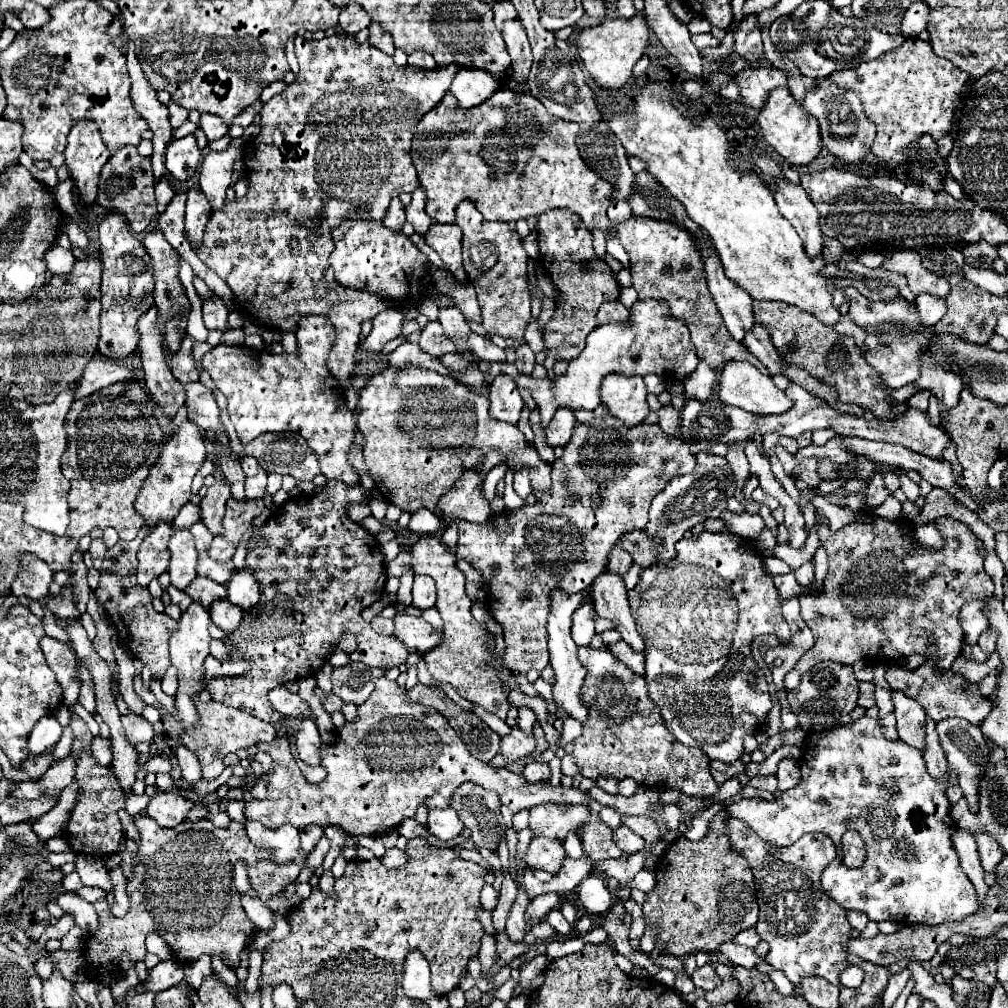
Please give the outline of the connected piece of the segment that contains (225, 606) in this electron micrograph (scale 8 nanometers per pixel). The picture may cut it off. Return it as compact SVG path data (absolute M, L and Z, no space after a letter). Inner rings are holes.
M215 599L215 603L211 603L209 607L209 615L219 629L223 629L225 633L231 633L235 631L235 627L239 627L243 609L239 605L229 603L227 599Z

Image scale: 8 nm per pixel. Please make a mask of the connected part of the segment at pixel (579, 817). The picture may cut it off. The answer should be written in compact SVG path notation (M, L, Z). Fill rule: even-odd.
M541 803L529 809L529 829L535 837L565 841L569 831L583 827L589 819L589 809L583 805Z

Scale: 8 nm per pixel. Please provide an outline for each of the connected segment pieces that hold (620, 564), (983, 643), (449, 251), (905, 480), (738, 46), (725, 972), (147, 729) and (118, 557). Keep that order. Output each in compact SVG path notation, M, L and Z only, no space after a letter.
M617 543L617 545L611 549L611 555L609 555L609 569L615 571L615 573L619 573L621 577L625 577L625 573L627 573L629 567L631 567L631 563L629 563L627 551L623 551L623 549L619 547L619 543Z
M987 629L987 633L981 633L981 637L979 637L979 647L987 653L987 655L991 655L993 651L995 651L995 637L997 633L995 631L991 631L991 629Z
M433 223L425 235L425 243L439 253L439 257L443 259L447 271L455 277L455 281L467 283L469 279L461 263L461 237L463 235L455 223L449 225Z
M899 473L899 479L901 479L901 489L903 489L903 493L907 495L907 499L909 499L909 501L917 501L917 499L921 497L919 485L913 483L905 473Z
M755 15L747 17L737 29L735 29L735 51L729 55L729 59L723 65L729 65L733 59L745 57L747 63L755 63L763 59L763 43L761 43L761 29L757 27Z
M715 963L717 973L721 975L721 985L715 987L713 991L705 993L705 999L709 1003L729 1003L729 1001L737 1001L739 997L739 983L735 983L735 977L731 975L731 969L723 963Z
M127 713L127 715L121 716L121 722L131 745L135 745L139 741L149 743L153 739L153 725L149 721L145 721L143 715Z
M143 527L141 533L137 533L137 537L133 541L117 541L105 555L105 561L101 565L101 583L95 591L97 601L105 607L109 621L113 621L113 625L119 631L119 641L123 643L123 647L127 647L129 651L135 651L135 657L141 659L143 665L151 667L157 675L163 675L169 665L169 637L177 631L177 621L173 621L169 615L159 615L153 607L151 607L151 595L145 587L137 585L135 579L135 563L137 563L137 549L141 545L141 541L147 537L149 529Z

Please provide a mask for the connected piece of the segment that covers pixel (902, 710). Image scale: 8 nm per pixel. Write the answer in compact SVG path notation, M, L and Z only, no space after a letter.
M893 693L893 703L895 703L895 717L897 717L897 731L901 741L907 745L925 751L927 741L925 741L925 723L927 715L919 703L913 699L905 697L903 693Z

